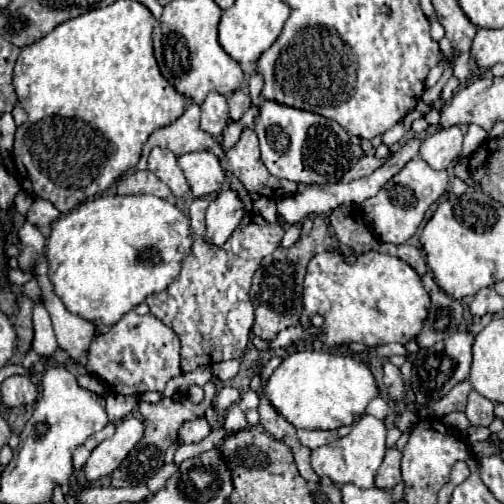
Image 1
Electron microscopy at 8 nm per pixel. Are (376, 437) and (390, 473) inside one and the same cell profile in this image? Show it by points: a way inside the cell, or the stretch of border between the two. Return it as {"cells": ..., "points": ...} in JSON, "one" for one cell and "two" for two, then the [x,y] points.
{"cells":"two","points":[[375,485],[375,479],[378,470],[380,469],[382,462],[384,461],[387,449]]}

